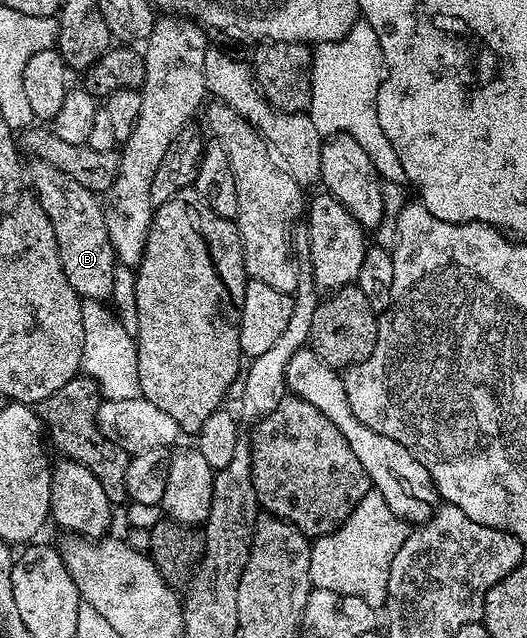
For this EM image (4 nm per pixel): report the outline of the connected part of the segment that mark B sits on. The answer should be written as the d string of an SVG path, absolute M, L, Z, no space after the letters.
M31 159L28 180L38 205L46 211L50 225L56 234L58 257L70 288L76 290L82 300L109 301L113 294L113 274L116 267L114 247L108 238L108 226L104 222L103 205L95 193L80 182L68 180L66 175L48 166L43 160Z

